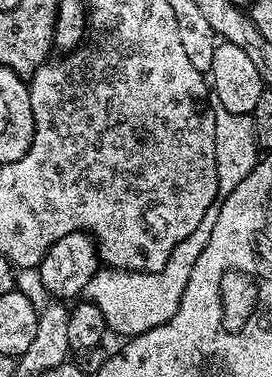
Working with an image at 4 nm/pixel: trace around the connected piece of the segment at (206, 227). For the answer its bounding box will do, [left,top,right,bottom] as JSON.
[88,206,219,338]

